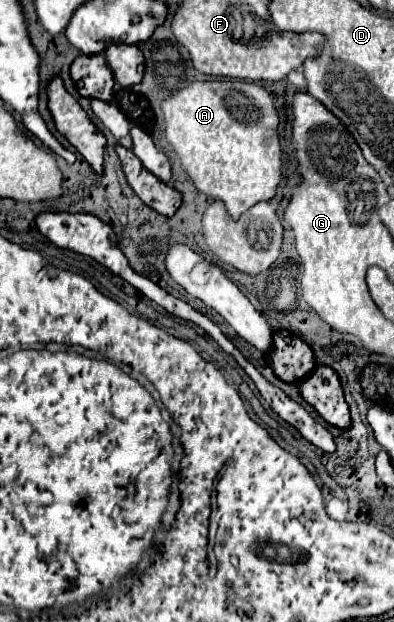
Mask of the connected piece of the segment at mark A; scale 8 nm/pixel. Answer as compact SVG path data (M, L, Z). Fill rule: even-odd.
M192 82L162 102L166 138L182 160L194 186L212 200L222 200L234 220L258 202L276 196L282 180L278 112L272 96L256 82Z

